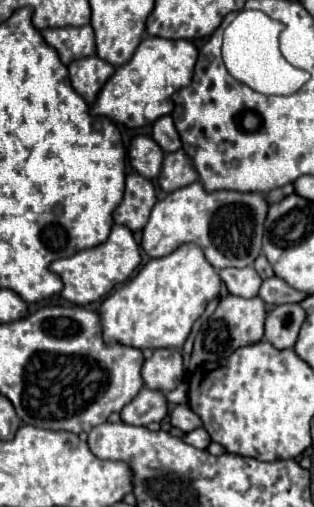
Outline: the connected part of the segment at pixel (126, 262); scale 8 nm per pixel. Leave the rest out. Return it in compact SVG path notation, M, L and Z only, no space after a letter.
M113 225L105 243L91 247L91 249L77 251L75 255L71 255L67 259L57 259L51 263L49 271L57 273L61 277L61 281L63 281L61 297L63 299L67 299L75 305L87 305L87 303L101 299L115 285L129 279L129 275L135 271L135 267L139 263L141 263L139 245L137 245L131 229L127 229L125 225Z

